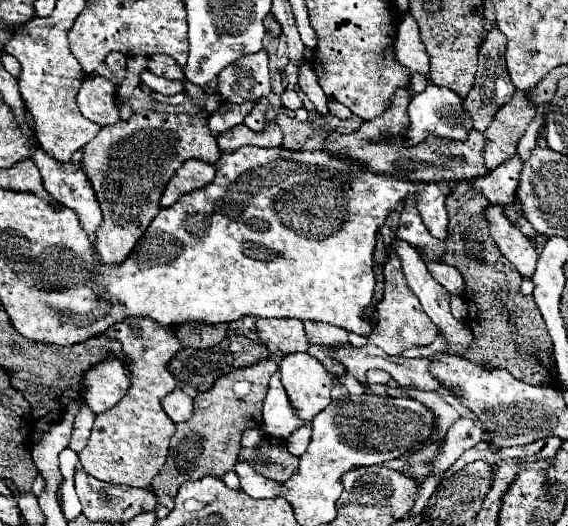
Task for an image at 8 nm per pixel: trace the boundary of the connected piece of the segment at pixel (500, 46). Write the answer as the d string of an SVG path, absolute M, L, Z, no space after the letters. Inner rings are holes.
M493 26L493 30L487 34L481 50L479 50L479 70L477 70L477 78L475 78L475 86L471 88L469 96L465 98L465 110L473 116L473 126L479 132L485 132L489 122L493 120L493 116L497 114L497 110L507 104L513 94L515 94L515 86L507 74L505 68L505 34L497 30L497 26Z

